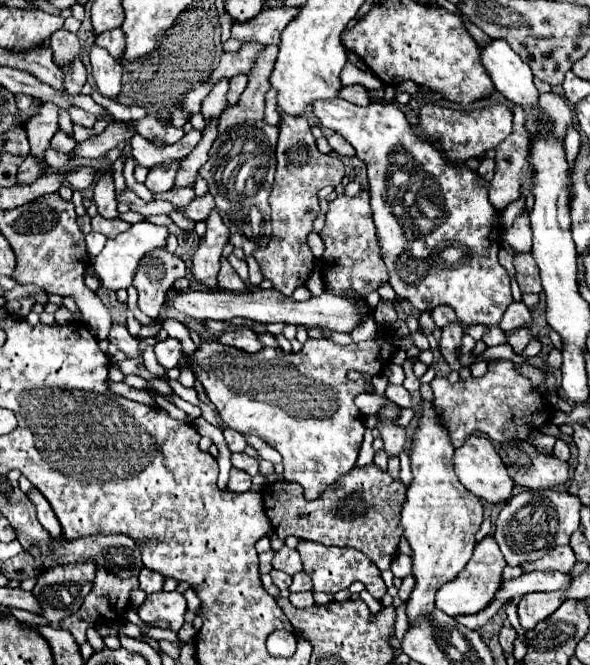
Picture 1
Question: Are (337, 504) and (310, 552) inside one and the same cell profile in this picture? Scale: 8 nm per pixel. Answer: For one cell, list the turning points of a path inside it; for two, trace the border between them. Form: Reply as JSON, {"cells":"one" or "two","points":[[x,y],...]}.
{"cells":"two","points":[[300,540],[321,543],[326,547],[336,546],[361,551],[361,554],[366,555],[381,572]]}

